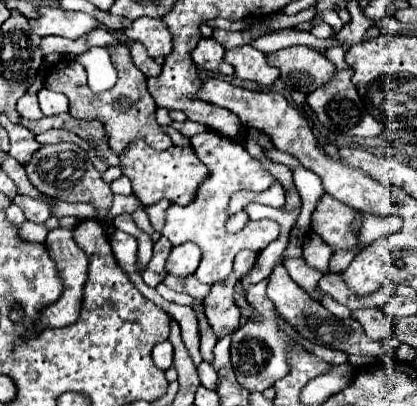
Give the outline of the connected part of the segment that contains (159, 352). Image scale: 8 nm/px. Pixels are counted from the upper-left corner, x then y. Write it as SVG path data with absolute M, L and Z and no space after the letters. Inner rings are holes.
M170 341L158 343L152 351L152 357L154 357L154 363L166 371L172 365L172 343Z

